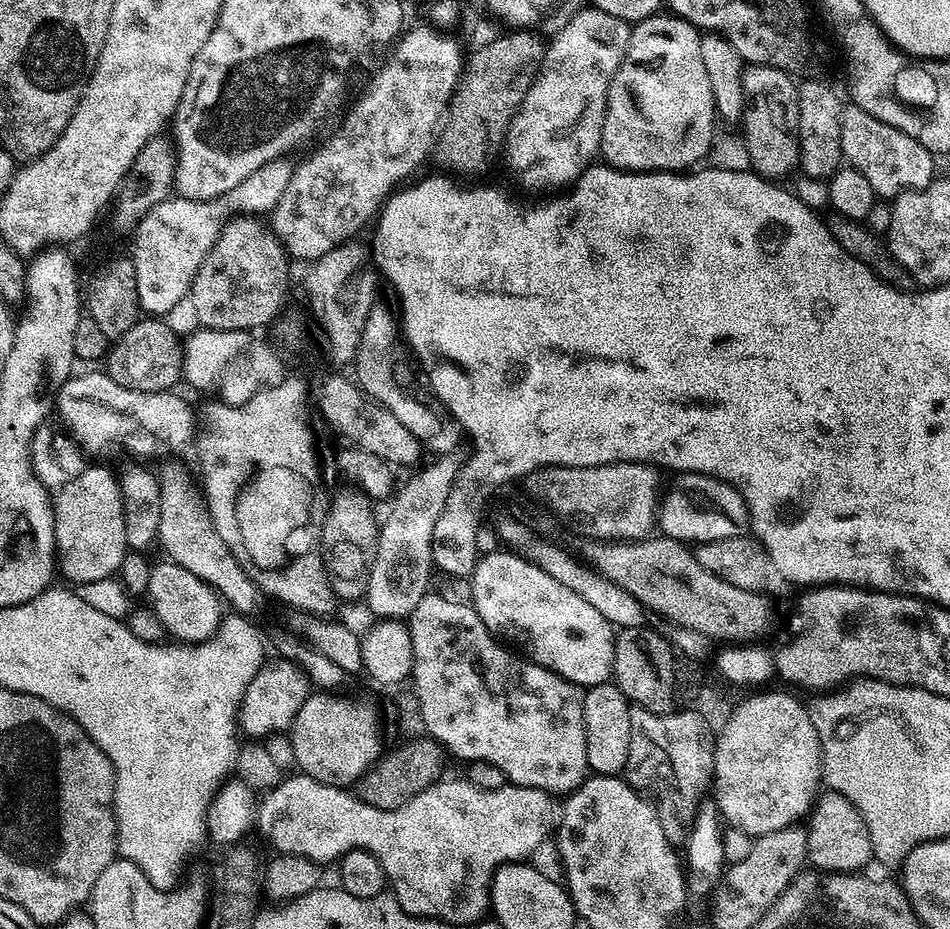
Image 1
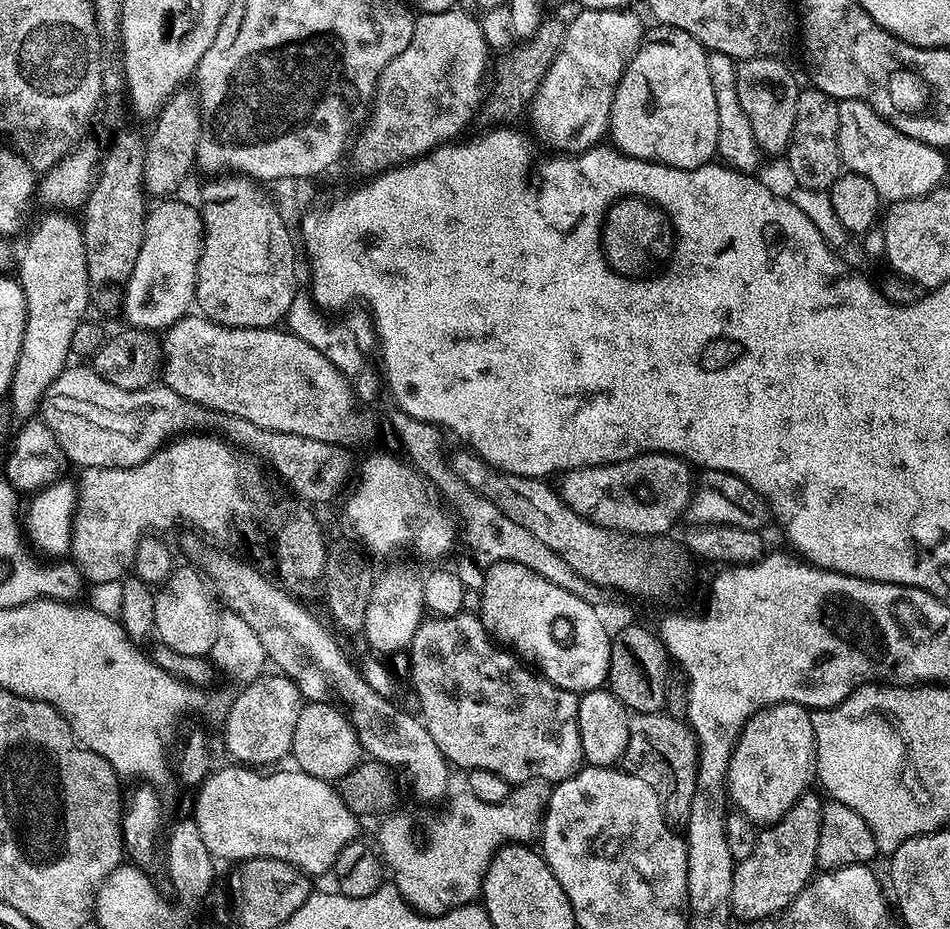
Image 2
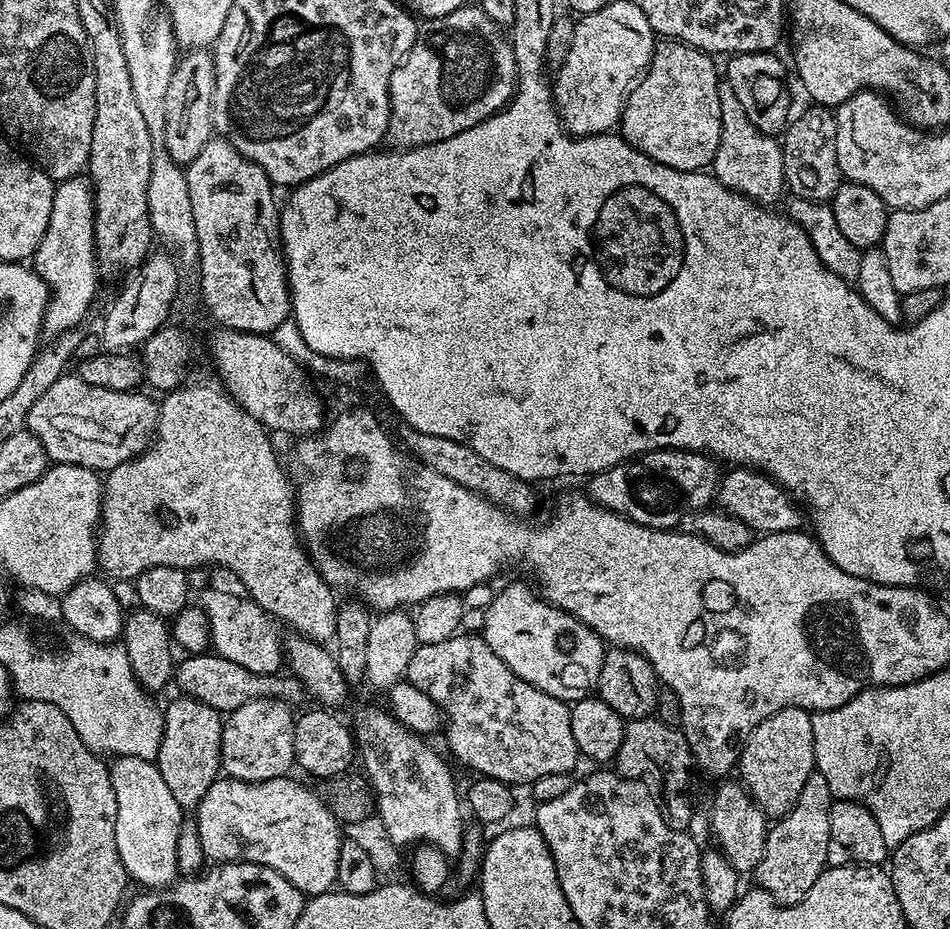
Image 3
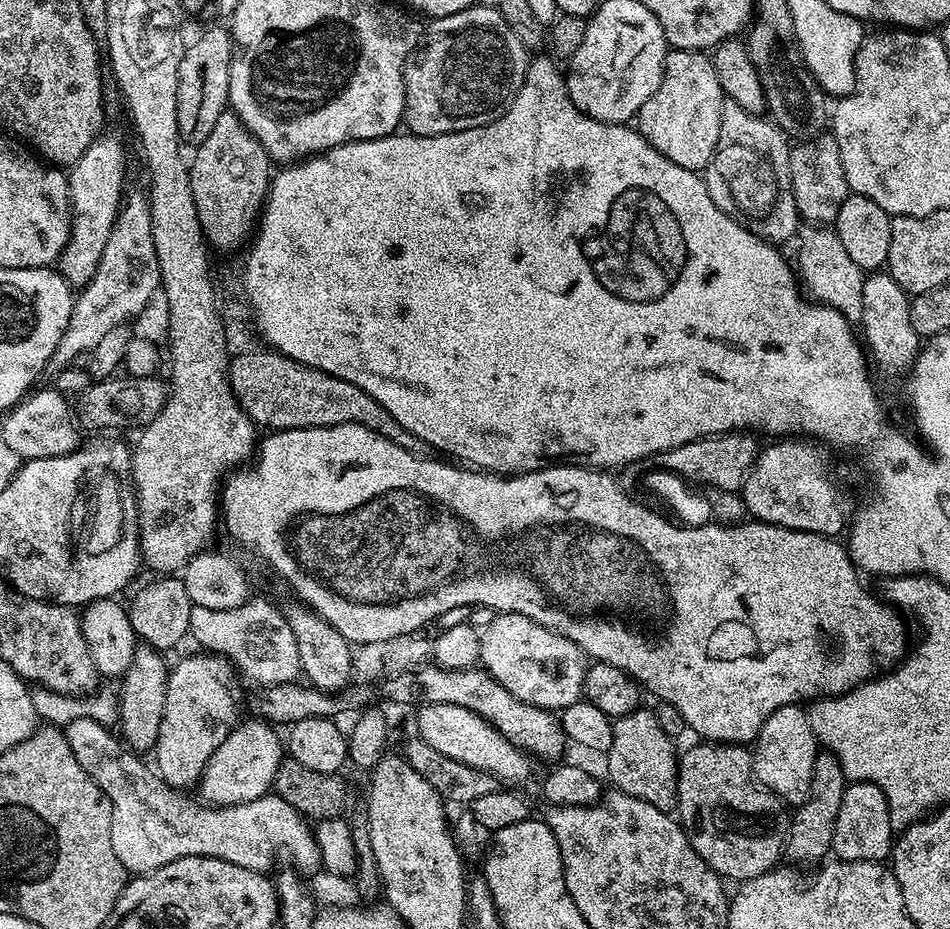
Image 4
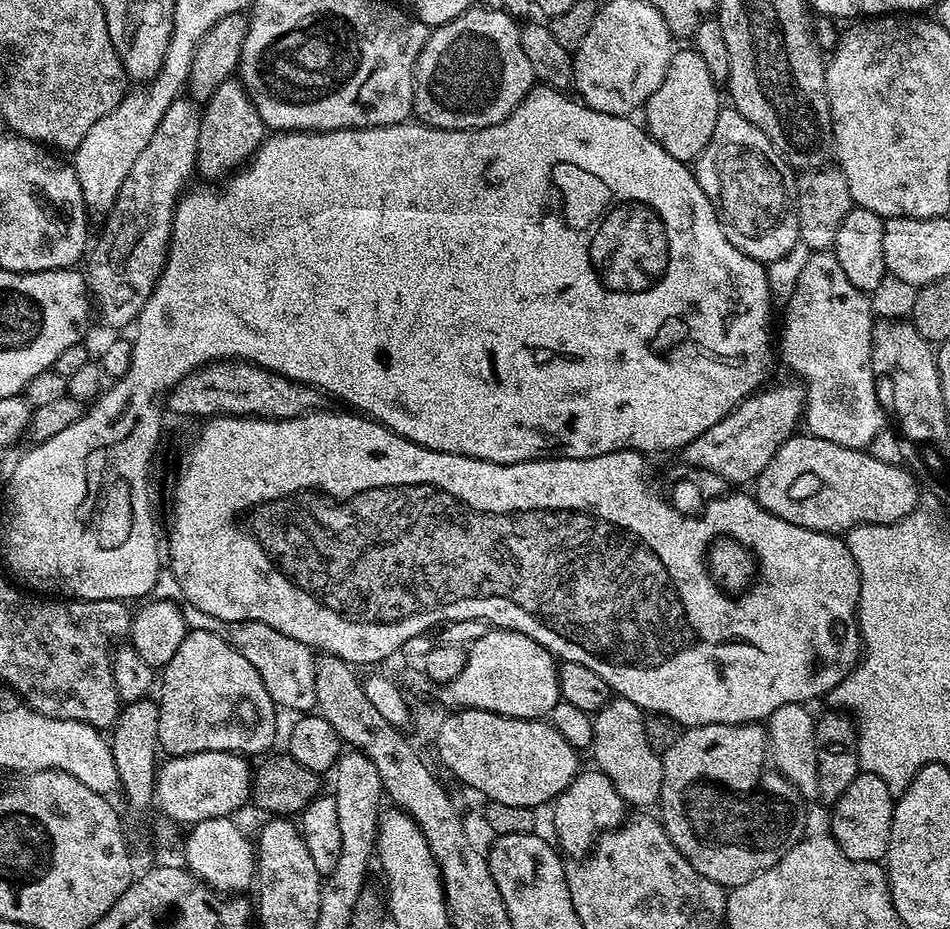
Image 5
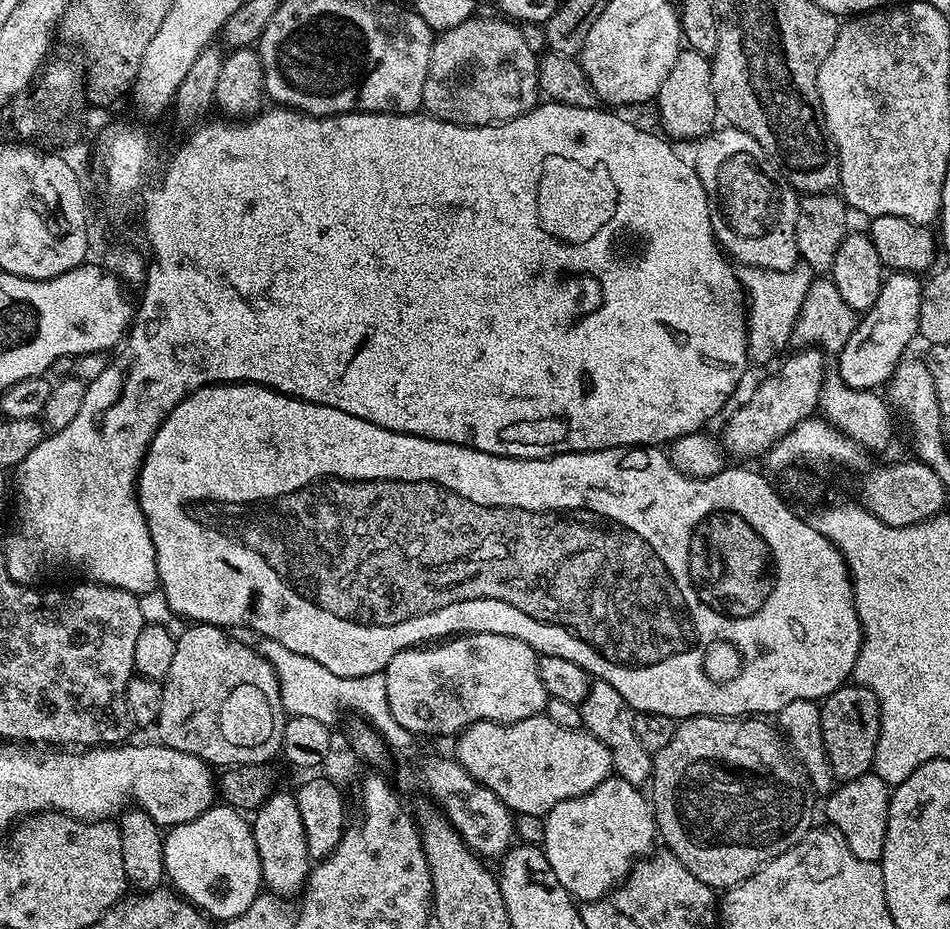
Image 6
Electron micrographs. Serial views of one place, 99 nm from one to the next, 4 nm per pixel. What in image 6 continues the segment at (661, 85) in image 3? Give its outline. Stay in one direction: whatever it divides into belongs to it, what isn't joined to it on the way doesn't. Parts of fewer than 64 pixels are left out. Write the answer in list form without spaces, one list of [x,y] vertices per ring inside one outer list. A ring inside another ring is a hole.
[[[689,47],[680,51],[674,66],[670,66],[670,74],[666,74],[666,82],[662,82],[658,90],[654,107],[660,111],[660,124],[664,127],[663,135],[673,141],[696,142],[713,131],[718,120],[718,113],[712,89],[711,59]]]

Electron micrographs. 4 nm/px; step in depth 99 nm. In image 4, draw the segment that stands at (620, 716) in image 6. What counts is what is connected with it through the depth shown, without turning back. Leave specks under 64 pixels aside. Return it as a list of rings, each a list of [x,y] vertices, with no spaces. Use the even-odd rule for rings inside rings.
[[[641,706],[635,712],[619,717],[613,723],[614,740],[610,742],[610,750],[606,754],[608,760],[608,776],[612,779],[611,787],[617,792],[625,792],[634,798],[642,798],[642,802],[650,802],[650,806],[658,806],[658,810],[671,813],[676,807],[676,765],[678,748],[675,748],[673,737],[670,737],[658,726],[658,718],[647,707]]]

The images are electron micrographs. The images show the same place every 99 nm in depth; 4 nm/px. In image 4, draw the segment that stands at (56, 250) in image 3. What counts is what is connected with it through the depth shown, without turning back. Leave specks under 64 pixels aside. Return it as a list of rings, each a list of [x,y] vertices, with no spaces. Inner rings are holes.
[[[97,135],[82,158],[78,158],[78,162],[71,165],[67,173],[68,200],[72,203],[72,229],[60,254],[58,271],[72,286],[83,286],[90,282],[102,258],[102,250],[106,250],[106,242],[110,242],[112,227],[126,192],[124,144],[116,136],[104,135]]]

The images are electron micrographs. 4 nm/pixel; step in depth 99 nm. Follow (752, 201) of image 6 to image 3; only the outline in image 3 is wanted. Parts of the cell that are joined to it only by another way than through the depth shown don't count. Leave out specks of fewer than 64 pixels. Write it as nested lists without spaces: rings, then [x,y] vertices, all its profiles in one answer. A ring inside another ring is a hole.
[[[727,82],[720,84],[718,90],[718,106],[722,110],[722,134],[718,142],[716,156],[710,168],[717,180],[730,190],[741,192],[757,204],[775,205],[780,195],[785,195],[784,183],[784,150],[781,141],[775,136],[768,136],[750,118],[746,118],[746,110],[742,110],[742,102],[738,102],[734,90]]]

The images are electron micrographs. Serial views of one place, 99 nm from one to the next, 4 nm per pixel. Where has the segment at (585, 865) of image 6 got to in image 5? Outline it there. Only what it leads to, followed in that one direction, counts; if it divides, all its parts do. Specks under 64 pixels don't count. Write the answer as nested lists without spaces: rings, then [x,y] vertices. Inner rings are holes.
[[[581,771],[574,782],[570,782],[568,789],[556,797],[550,808],[553,826],[560,832],[568,832],[568,848],[579,854],[591,852],[601,834],[620,827],[626,819],[626,805],[618,790],[614,790],[614,782],[610,782],[602,771],[591,771]]]

